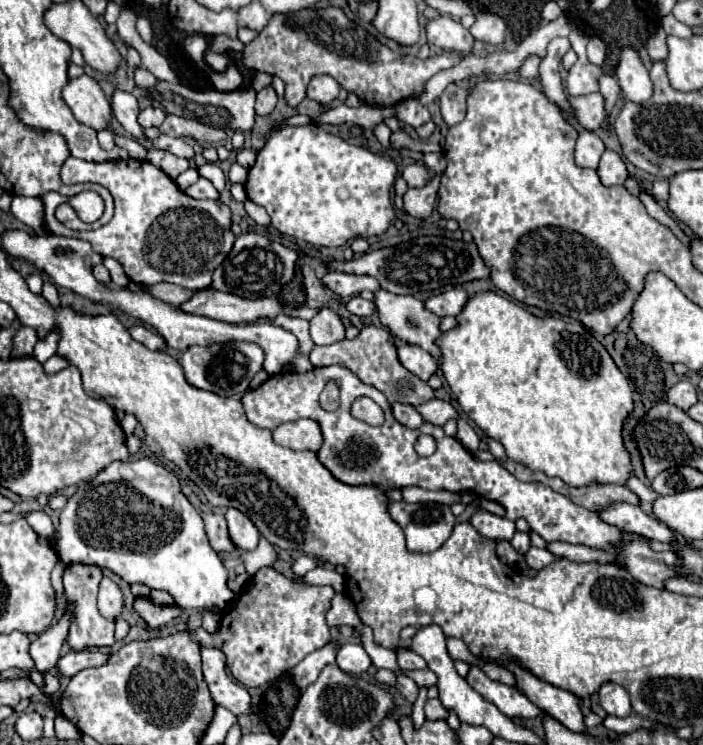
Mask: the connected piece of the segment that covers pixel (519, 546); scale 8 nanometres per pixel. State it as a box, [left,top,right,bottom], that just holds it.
[512,531,530,555]

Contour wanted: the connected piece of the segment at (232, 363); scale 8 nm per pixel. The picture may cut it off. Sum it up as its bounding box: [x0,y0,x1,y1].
[180,341,264,397]

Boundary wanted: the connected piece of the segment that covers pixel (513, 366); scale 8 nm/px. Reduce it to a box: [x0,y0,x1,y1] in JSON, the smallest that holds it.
[438,293,634,487]

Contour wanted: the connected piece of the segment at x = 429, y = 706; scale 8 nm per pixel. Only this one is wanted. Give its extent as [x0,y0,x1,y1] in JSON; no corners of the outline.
[424,699,448,719]

